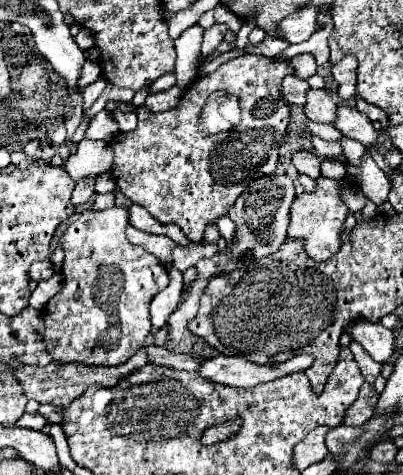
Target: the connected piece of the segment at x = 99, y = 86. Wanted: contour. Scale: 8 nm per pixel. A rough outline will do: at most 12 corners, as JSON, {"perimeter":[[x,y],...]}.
{"perimeter":[[104,76],[82,90],[82,112],[86,118],[90,106],[104,92]]}

